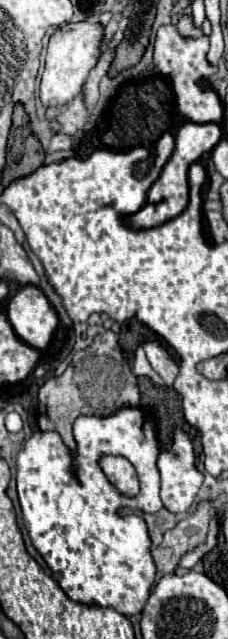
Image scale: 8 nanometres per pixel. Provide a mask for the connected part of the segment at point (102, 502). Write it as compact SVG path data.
M122 407L108 417L96 415L80 415L74 425L74 439L78 443L78 453L72 455L70 449L62 443L56 431L36 431L26 441L24 451L18 453L16 459L16 485L18 485L18 499L22 507L22 519L30 533L32 545L36 551L46 559L52 577L64 589L64 593L82 605L98 605L98 607L114 607L118 613L130 617L144 609L150 587L154 583L154 561L150 555L152 539L148 535L146 521L138 515L120 515L122 507L132 507L136 503L134 497L122 495L104 475L100 461L104 455L120 455L126 457L140 481L140 493L146 495L146 503L160 503L160 471L158 471L158 457L162 453L156 423L152 415L144 407Z

